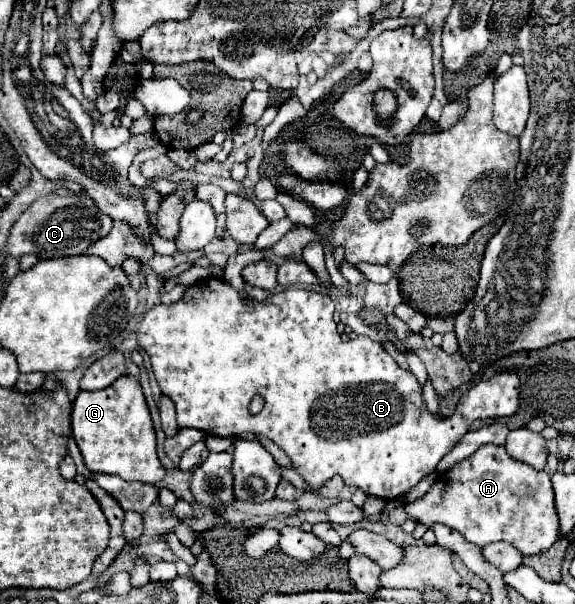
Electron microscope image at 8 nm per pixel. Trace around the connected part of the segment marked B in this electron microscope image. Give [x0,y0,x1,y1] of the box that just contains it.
[136,279,520,501]

